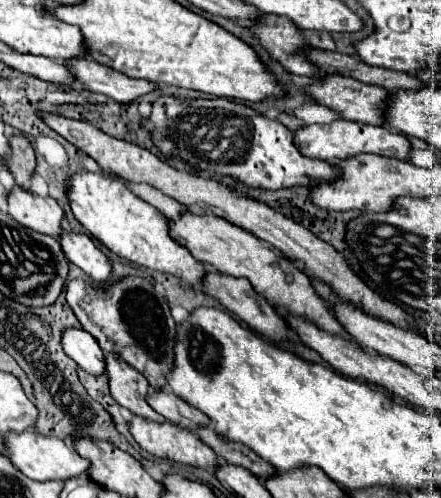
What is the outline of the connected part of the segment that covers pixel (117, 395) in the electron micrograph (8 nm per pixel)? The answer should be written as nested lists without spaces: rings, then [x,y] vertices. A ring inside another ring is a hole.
[[[106,354],[104,360],[112,398],[132,414],[146,416],[148,420],[162,420],[162,416],[158,416],[158,412],[154,412],[146,402],[150,390],[148,380],[136,368],[122,362],[118,354]]]

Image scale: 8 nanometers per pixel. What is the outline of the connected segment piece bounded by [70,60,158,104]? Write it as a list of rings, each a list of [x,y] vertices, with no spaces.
[[[70,60],[70,68],[74,68],[74,72],[78,72],[78,80],[82,80],[82,86],[86,90],[106,94],[122,104],[130,104],[136,98],[150,94],[158,88],[158,84],[154,84],[150,80],[130,78],[130,76],[116,72],[114,68],[102,66],[94,60]]]

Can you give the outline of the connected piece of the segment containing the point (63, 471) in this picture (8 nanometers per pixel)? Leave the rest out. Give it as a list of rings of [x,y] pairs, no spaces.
[[[32,430],[24,432],[6,432],[4,434],[4,456],[10,458],[10,462],[28,478],[32,480],[66,480],[70,476],[80,476],[86,474],[88,470],[88,460],[84,460],[78,452],[70,452],[66,442],[58,436],[44,436],[44,434],[34,434]]]

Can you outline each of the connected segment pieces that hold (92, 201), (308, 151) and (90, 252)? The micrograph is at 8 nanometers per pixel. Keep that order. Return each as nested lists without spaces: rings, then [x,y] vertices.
[[[82,170],[82,172],[70,174],[66,180],[66,186],[68,186],[70,208],[76,220],[94,238],[98,238],[108,250],[112,250],[114,254],[134,264],[140,264],[158,272],[174,274],[192,288],[200,288],[202,276],[206,274],[208,268],[202,262],[194,260],[190,252],[186,252],[178,242],[174,242],[168,236],[166,216],[162,212],[158,212],[154,206],[150,206],[148,202],[132,194],[122,182],[112,180],[104,174]]]
[[[336,120],[332,124],[312,124],[296,130],[296,148],[308,158],[320,158],[326,162],[340,162],[358,154],[378,154],[378,156],[392,156],[398,160],[408,160],[410,156],[410,142],[396,130],[378,128],[370,124],[350,122],[350,120]]]
[[[64,230],[60,234],[60,244],[70,262],[74,262],[78,268],[82,268],[94,282],[106,282],[112,266],[104,252],[96,248],[92,238],[88,234]]]

